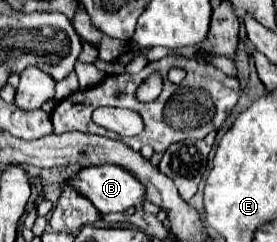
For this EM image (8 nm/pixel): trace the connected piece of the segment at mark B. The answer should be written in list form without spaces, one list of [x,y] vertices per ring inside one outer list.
[[[119,165],[83,167],[69,183],[99,209],[99,213],[123,213],[145,201],[147,187]]]

